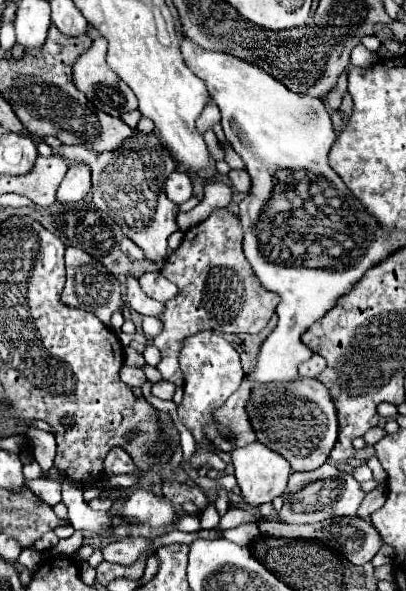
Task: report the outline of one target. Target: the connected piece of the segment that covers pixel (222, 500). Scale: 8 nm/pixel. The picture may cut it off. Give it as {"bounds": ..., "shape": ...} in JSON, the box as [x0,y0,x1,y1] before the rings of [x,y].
{"bounds":[215,488,229,516],"shape":[[[217,488],[217,500],[215,500],[217,512],[223,516],[229,510],[229,492],[225,488]]]}

